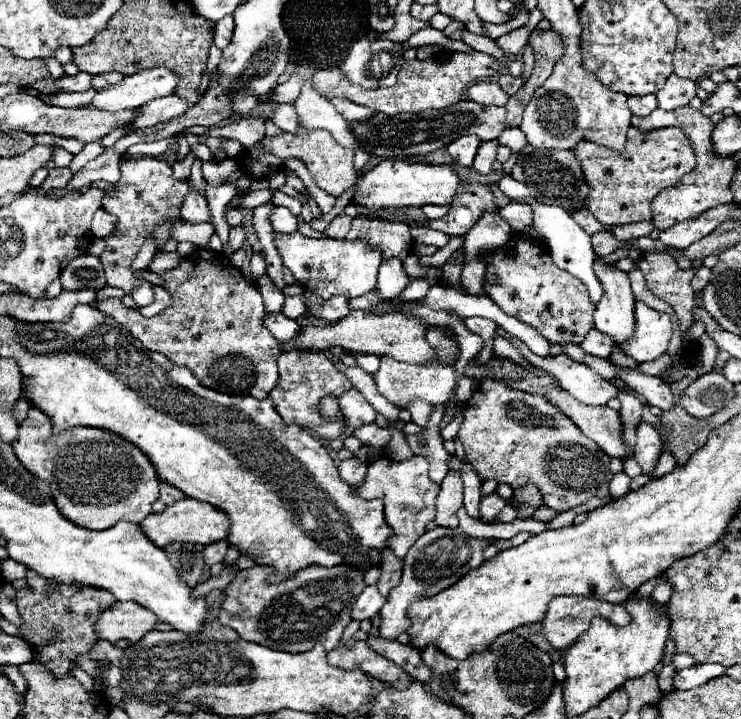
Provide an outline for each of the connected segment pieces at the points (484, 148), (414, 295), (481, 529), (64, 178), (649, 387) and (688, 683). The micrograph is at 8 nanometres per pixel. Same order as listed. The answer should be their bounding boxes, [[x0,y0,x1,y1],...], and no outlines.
[[473,141,499,175],[399,279,429,301],[459,507,495,539],[41,167,73,191],[617,369,673,411],[673,663,725,689]]

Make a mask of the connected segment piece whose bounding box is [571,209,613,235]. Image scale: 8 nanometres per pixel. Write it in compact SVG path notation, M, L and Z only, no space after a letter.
M577 211L577 213L571 213L571 217L589 233L589 235L595 235L599 231L613 231L613 227L601 227L601 223L595 219L595 215L591 215L591 211Z

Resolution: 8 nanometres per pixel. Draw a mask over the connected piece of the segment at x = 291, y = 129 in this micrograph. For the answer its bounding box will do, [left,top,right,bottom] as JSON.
[271,103,301,133]

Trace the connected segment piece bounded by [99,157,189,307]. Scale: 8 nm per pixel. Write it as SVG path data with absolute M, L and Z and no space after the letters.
M139 157L139 159L121 159L121 179L117 183L117 191L105 193L103 209L107 213L117 215L119 225L115 235L105 239L107 249L99 259L105 269L107 285L121 287L127 295L135 299L137 307L143 307L153 301L153 289L151 283L137 279L137 273L131 271L131 261L135 259L139 247L151 233L157 237L157 251L165 241L171 239L169 231L171 225L179 219L179 209L185 201L187 191L189 187L185 181L173 179L173 171L167 161L153 157Z

